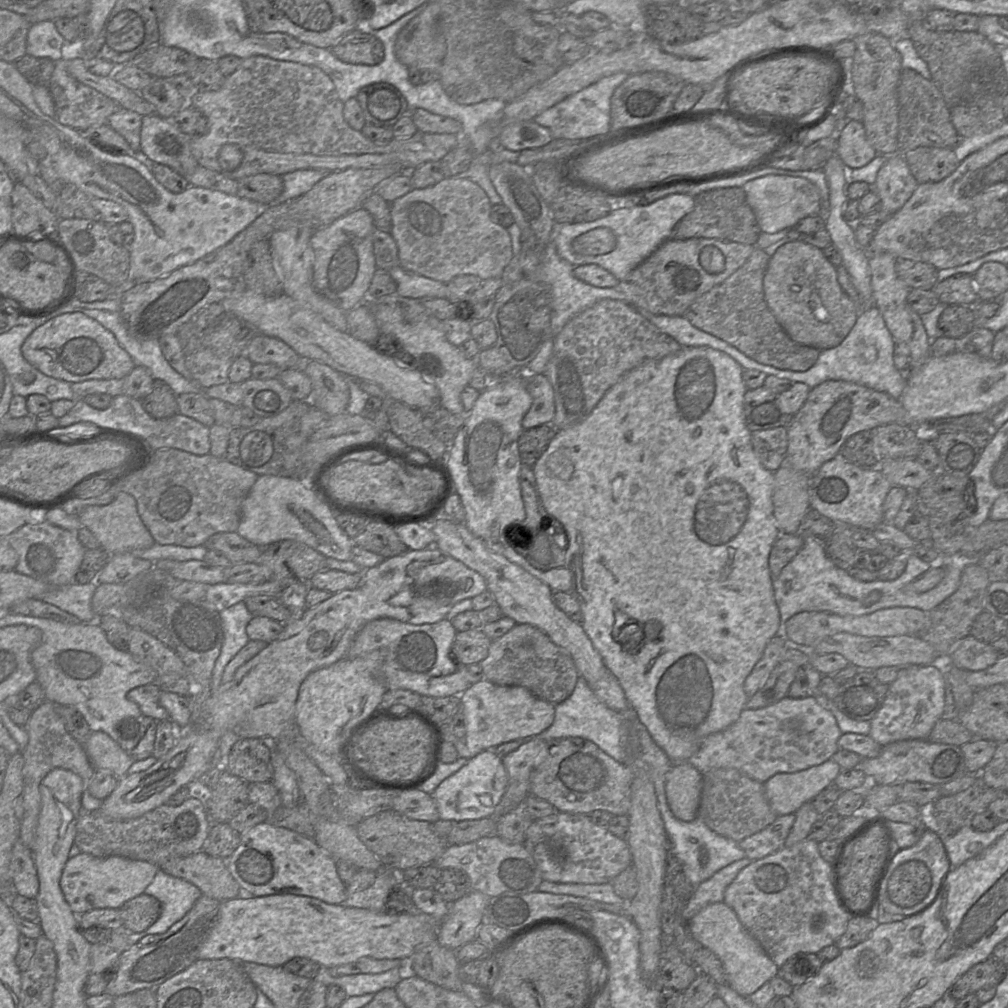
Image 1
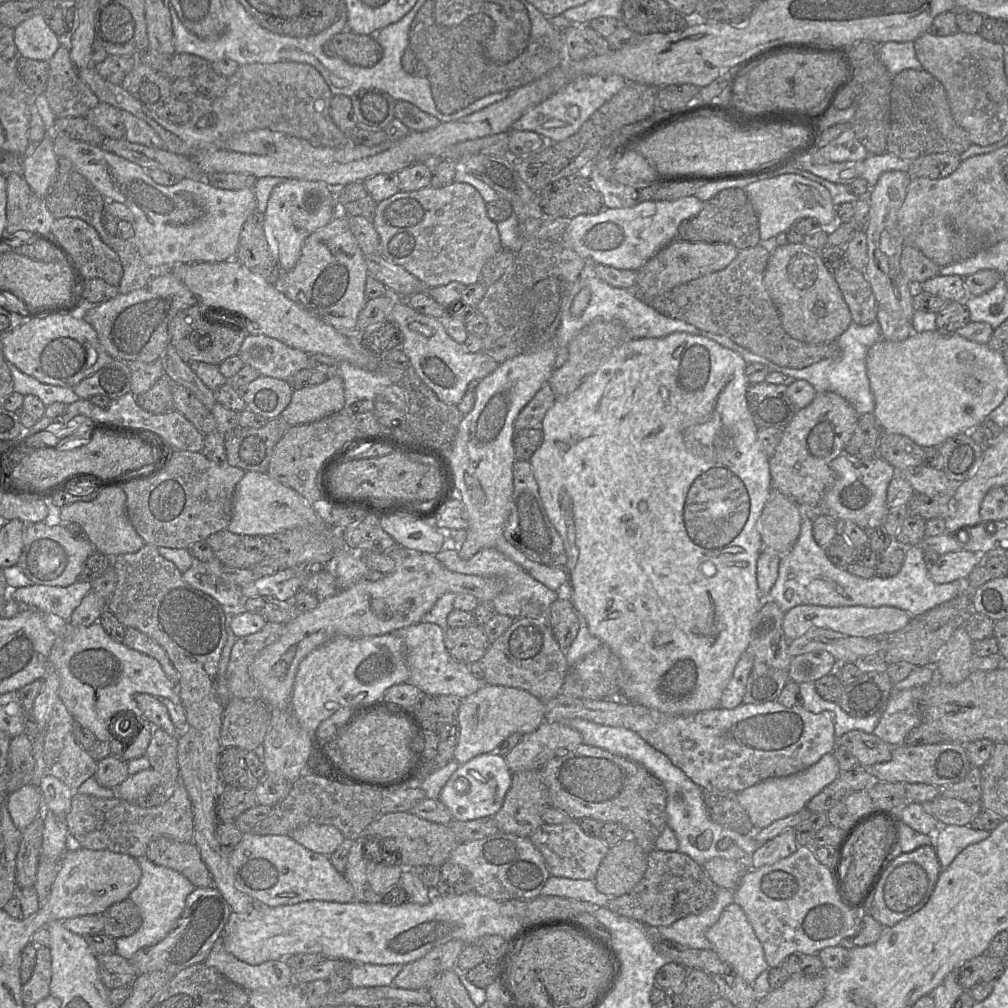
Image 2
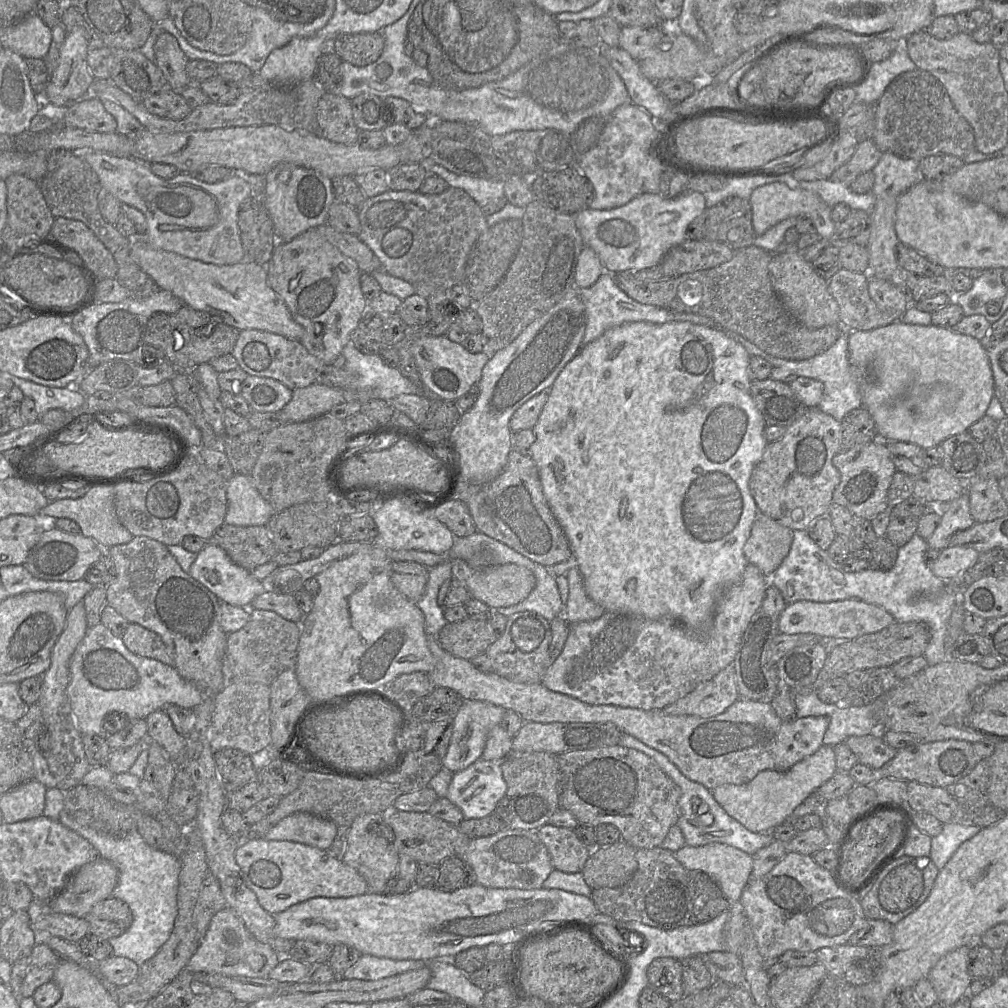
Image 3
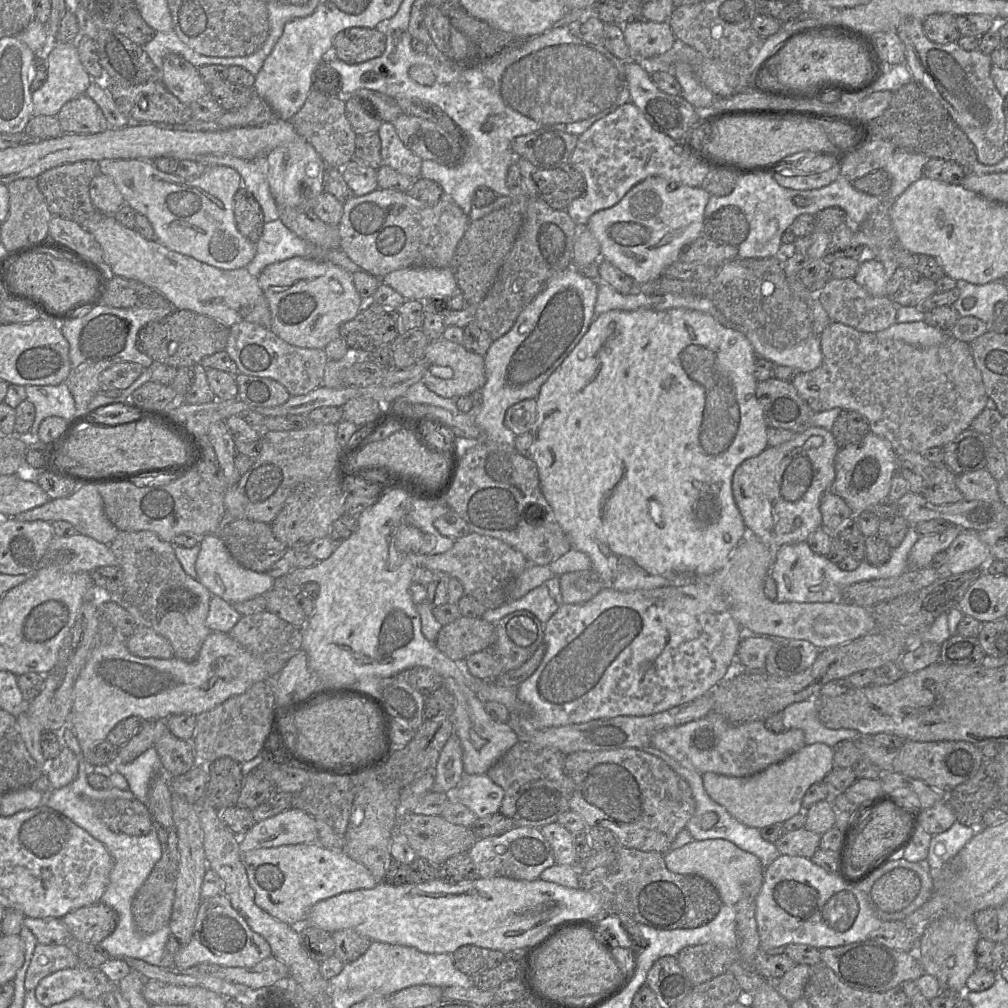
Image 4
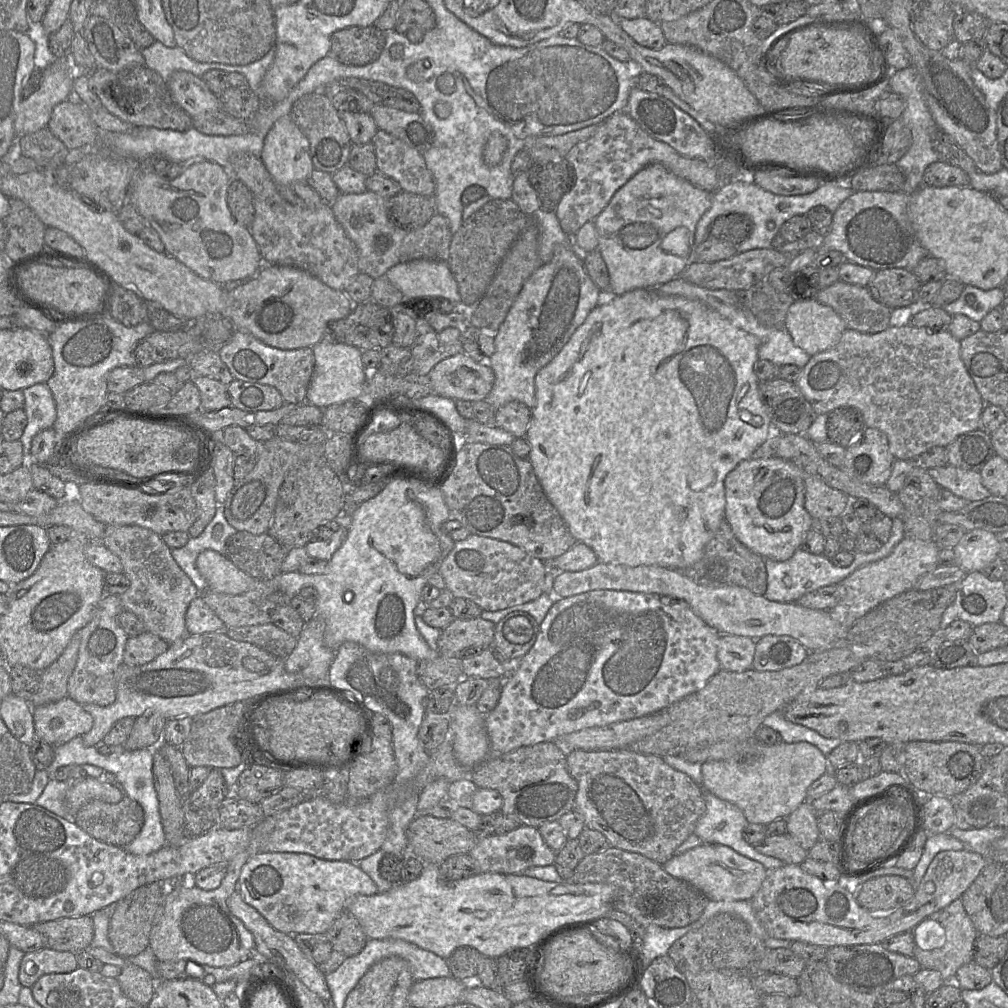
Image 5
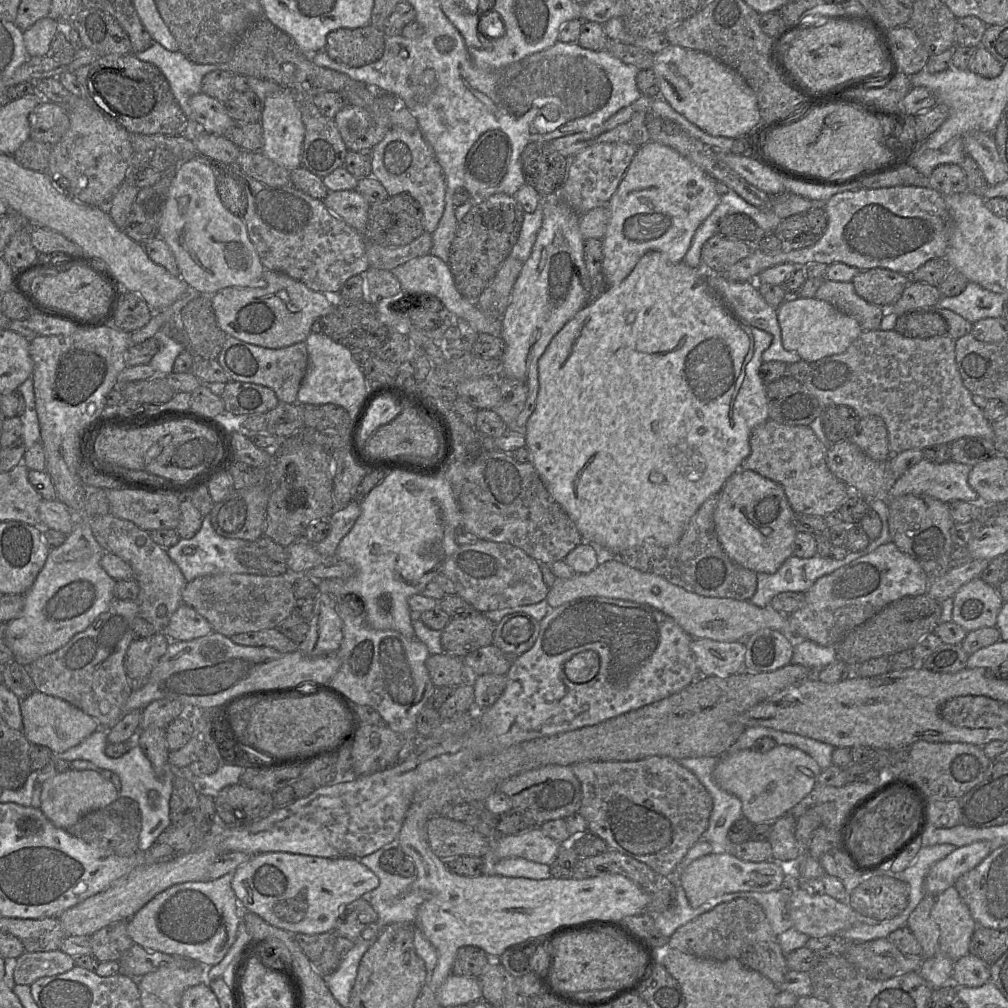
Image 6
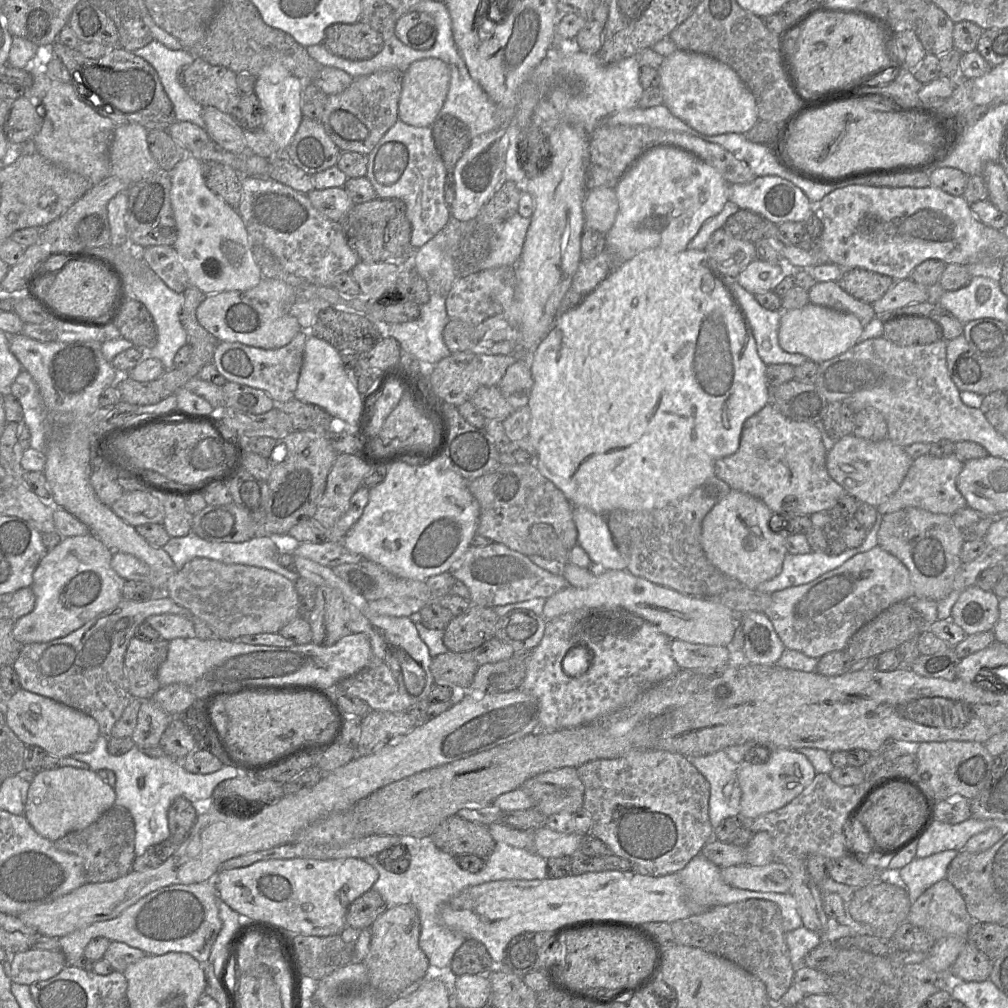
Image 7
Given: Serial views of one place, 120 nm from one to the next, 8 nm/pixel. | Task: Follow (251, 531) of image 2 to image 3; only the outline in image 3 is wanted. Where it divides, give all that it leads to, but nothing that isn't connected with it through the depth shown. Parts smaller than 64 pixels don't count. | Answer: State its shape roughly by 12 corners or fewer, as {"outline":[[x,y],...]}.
{"outline":[[250,475],[228,480],[226,524],[264,526],[274,514]]}

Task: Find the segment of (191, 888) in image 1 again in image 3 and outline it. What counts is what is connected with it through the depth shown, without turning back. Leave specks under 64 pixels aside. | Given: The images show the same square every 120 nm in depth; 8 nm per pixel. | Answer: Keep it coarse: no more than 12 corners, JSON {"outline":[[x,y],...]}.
{"outline":[[58,820],[116,866],[111,897],[133,922],[108,941],[139,967],[178,913],[180,859],[136,829],[120,837]]}

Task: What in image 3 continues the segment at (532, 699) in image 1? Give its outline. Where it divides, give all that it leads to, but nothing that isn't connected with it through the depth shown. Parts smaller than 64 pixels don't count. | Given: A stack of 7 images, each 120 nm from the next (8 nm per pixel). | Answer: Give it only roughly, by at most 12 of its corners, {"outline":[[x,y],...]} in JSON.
{"outline":[[465,700],[453,717],[443,767],[456,773],[479,760],[506,711]]}

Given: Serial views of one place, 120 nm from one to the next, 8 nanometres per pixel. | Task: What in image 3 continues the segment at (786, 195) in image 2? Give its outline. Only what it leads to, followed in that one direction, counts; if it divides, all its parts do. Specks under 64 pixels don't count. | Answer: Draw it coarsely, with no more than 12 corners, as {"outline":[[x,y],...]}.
{"outline":[[773,182],[749,200],[757,236],[790,217],[810,218],[820,238],[836,223],[811,191]]}

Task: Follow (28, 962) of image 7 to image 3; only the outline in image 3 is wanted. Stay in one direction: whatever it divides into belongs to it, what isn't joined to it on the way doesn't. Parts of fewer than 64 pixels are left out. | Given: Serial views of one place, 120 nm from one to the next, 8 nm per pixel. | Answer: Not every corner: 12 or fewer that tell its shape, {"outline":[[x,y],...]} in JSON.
{"outline":[[37,943],[21,989],[32,997],[51,981],[61,961],[45,943]]}

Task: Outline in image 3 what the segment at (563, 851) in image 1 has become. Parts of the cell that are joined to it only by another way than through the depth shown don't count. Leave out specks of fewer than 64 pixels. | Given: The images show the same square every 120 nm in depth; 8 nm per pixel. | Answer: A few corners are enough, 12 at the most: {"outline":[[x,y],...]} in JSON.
{"outline":[[574,829],[536,831],[554,869],[581,872],[591,849]]}

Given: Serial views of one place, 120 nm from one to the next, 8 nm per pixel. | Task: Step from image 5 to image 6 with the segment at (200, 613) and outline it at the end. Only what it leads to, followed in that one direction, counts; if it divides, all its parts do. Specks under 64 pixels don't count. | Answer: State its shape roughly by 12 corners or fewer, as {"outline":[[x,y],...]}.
{"outline":[[181,603],[163,633],[190,641],[212,632],[209,622]]}

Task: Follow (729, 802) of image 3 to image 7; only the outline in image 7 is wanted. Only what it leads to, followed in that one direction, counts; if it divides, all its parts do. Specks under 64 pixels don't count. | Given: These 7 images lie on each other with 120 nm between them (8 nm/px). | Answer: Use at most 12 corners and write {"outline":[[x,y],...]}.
{"outline":[[796,750],[738,765],[740,818],[782,808],[815,778]]}

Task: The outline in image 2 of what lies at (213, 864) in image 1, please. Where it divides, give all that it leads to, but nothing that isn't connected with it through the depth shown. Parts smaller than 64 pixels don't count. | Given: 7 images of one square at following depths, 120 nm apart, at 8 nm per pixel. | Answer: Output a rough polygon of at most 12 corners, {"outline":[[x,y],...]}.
{"outline":[[167,837],[149,843],[146,857],[181,873],[195,887],[213,886],[193,842]]}

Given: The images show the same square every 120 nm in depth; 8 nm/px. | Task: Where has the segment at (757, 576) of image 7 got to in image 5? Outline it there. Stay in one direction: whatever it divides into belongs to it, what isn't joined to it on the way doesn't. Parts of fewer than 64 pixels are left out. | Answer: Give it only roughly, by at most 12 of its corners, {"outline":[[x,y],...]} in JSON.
{"outline":[[750,458],[724,480],[725,520],[764,559],[793,556],[813,518],[804,472]]}

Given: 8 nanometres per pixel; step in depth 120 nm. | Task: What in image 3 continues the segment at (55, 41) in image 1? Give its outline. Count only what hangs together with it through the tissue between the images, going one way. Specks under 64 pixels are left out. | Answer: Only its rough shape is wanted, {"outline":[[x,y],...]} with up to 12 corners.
{"outline":[[34,12],[2,33],[3,48],[43,59],[52,30]]}

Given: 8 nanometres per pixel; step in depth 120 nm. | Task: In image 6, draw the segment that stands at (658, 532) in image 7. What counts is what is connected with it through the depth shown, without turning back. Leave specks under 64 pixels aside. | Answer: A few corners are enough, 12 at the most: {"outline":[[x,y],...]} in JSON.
{"outline":[[705,500],[680,539],[619,559],[688,592],[750,600],[757,573],[723,550]]}

